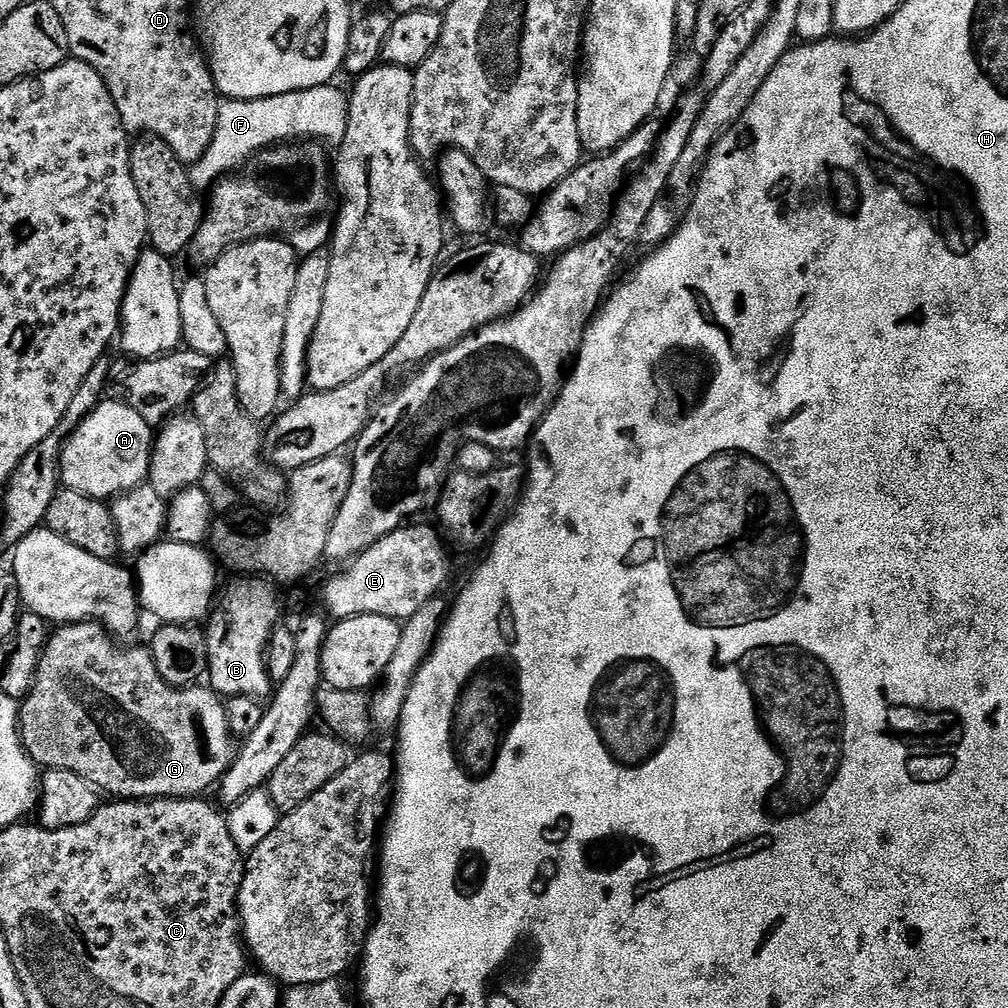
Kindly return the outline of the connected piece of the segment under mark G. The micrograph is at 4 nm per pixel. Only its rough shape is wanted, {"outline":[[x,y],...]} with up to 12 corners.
{"outline":[[103,624],[46,645],[24,749],[121,800],[196,798],[234,759],[211,687]]}

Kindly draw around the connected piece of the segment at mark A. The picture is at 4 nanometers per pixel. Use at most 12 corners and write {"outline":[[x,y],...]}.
{"outline":[[108,398],[65,439],[63,487],[105,502],[145,483],[153,425]]}

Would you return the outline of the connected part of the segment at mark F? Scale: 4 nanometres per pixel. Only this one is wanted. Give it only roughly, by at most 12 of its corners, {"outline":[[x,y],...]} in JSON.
{"outline":[[332,84],[221,99],[214,138],[191,165],[211,189],[261,150],[339,146],[348,96]]}

